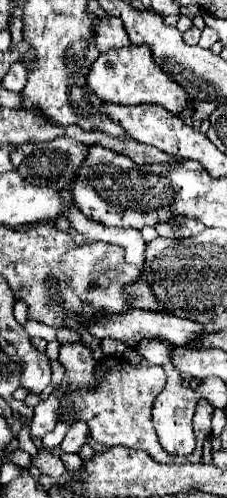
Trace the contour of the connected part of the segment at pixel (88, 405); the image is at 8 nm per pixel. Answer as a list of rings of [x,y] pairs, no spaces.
[[[83,342],[61,344],[59,362],[65,366],[67,374],[61,386],[67,386],[63,396],[63,410],[67,406],[67,398],[75,404],[75,418],[81,418],[89,424],[91,438],[107,448],[111,446],[127,446],[135,450],[147,452],[153,460],[165,464],[181,464],[177,456],[167,454],[157,440],[151,422],[151,408],[155,396],[165,388],[165,372],[155,364],[135,366],[123,357],[107,358],[103,362],[93,362],[91,350]]]

